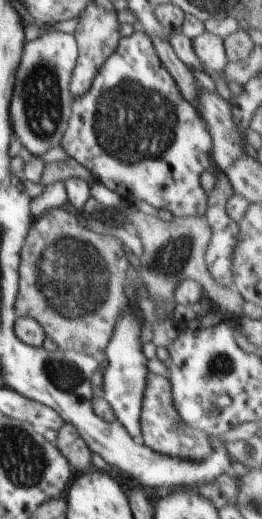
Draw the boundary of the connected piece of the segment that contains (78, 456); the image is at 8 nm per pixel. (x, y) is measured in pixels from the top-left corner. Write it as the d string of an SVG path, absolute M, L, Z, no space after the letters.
M62 424L62 428L58 430L57 440L58 451L68 460L75 474L84 473L93 468L91 464L92 452L72 424Z

